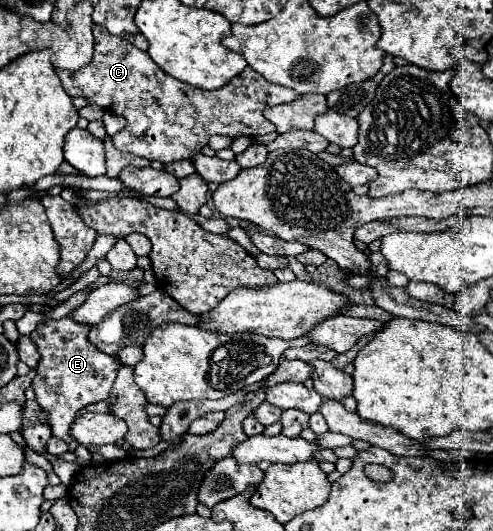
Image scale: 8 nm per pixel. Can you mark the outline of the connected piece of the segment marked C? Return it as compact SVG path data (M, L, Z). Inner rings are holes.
M93 24L93 36L95 54L85 68L75 72L57 70L63 88L73 98L83 96L87 102L123 116L127 124L113 136L115 148L147 160L157 160L161 164L185 160L195 152L201 152L215 134L229 138L255 138L275 132L275 126L263 116L263 110L267 106L291 102L299 96L295 90L267 82L249 66L219 90L193 88L173 76L167 76L147 52L135 48L121 36L111 34L107 28Z

